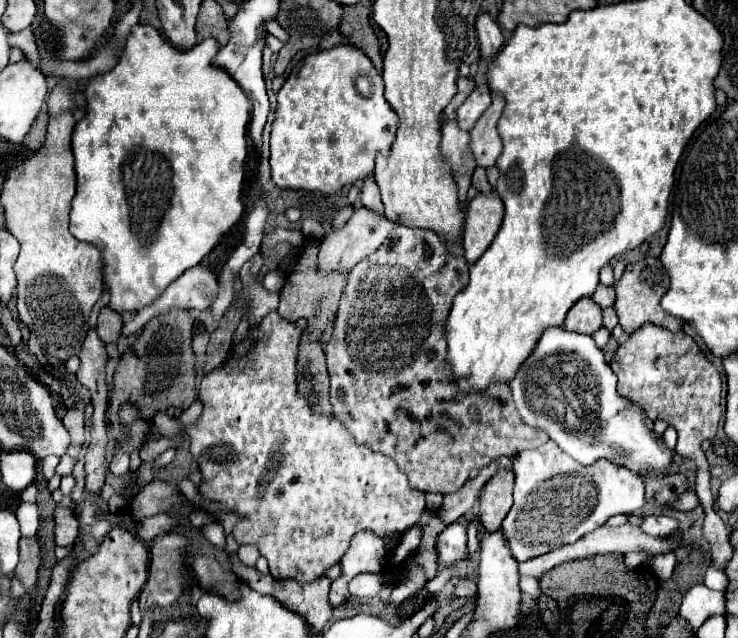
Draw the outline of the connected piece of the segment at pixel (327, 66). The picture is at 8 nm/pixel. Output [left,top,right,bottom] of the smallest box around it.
[271,46,397,194]

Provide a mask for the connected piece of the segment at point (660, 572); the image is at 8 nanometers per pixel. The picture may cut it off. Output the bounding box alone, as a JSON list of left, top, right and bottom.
[651,552,675,580]

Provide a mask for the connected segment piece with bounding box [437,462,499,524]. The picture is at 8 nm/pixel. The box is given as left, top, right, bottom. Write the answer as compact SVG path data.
M491 462L487 468L479 470L479 476L475 480L469 480L461 490L445 496L445 502L443 502L441 510L437 512L437 516L445 524L453 524L457 518L461 518L463 514L467 514L473 508L473 504L475 504L475 494L479 494L479 490L495 474L497 468L499 468L499 464Z

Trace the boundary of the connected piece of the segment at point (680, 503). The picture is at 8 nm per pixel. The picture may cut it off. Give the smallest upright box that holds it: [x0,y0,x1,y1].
[669,490,699,512]

